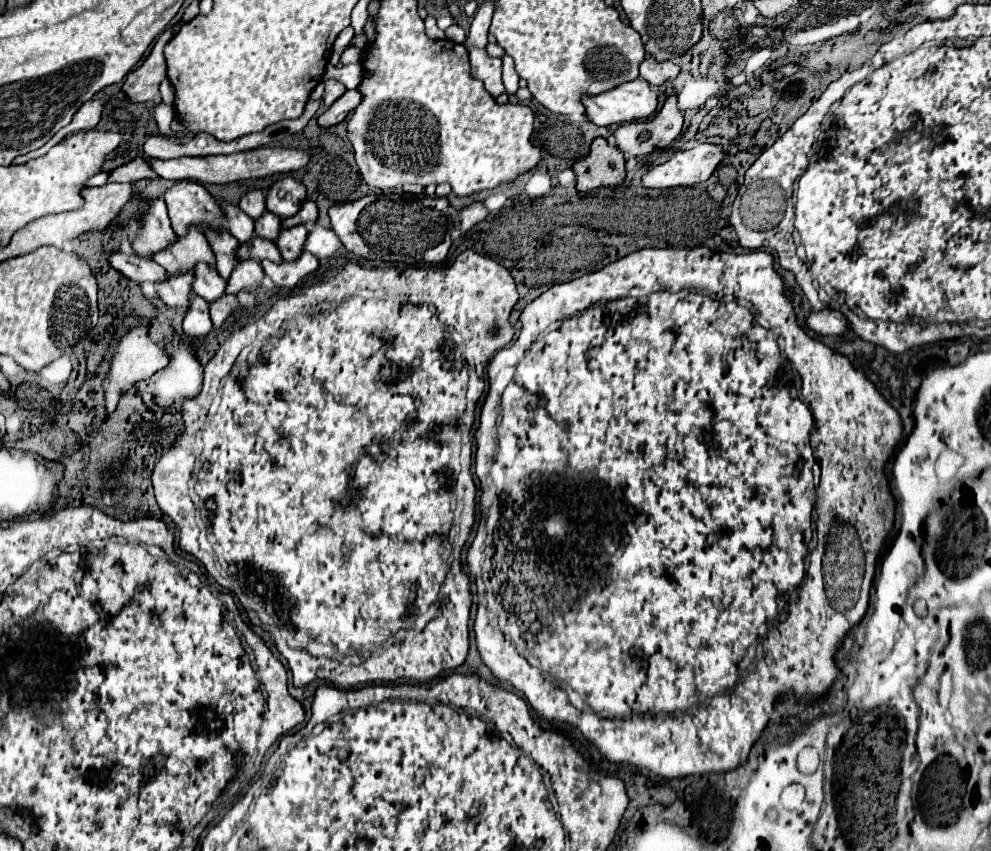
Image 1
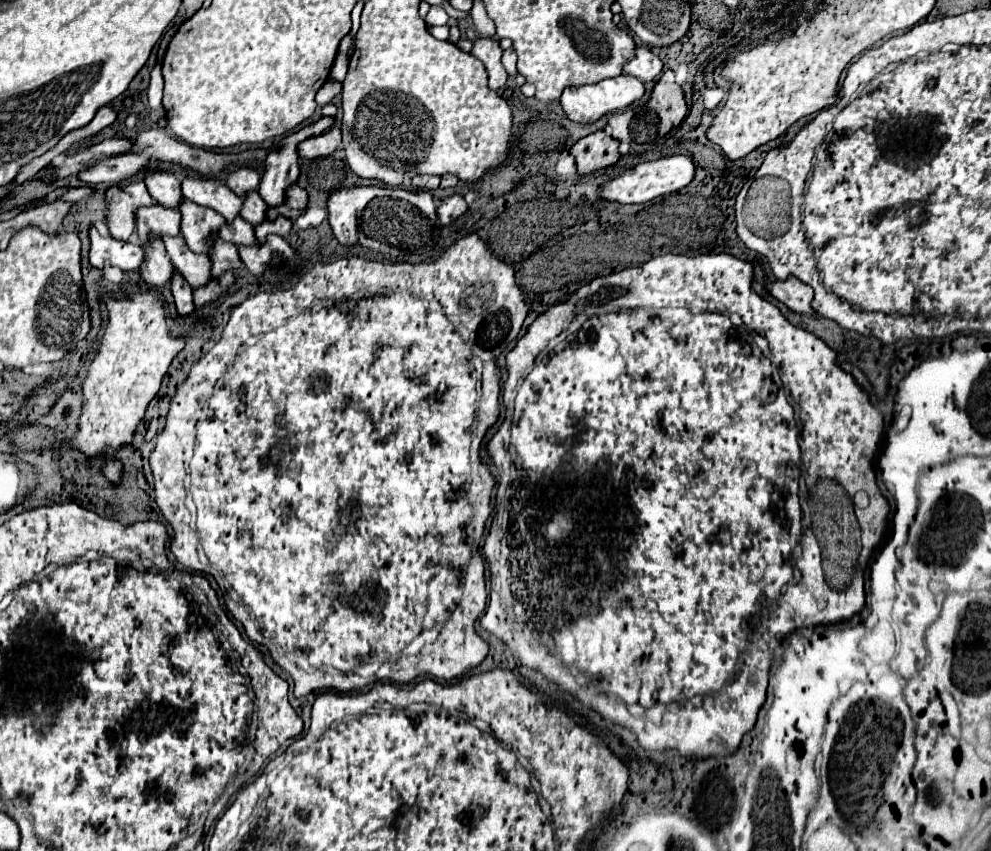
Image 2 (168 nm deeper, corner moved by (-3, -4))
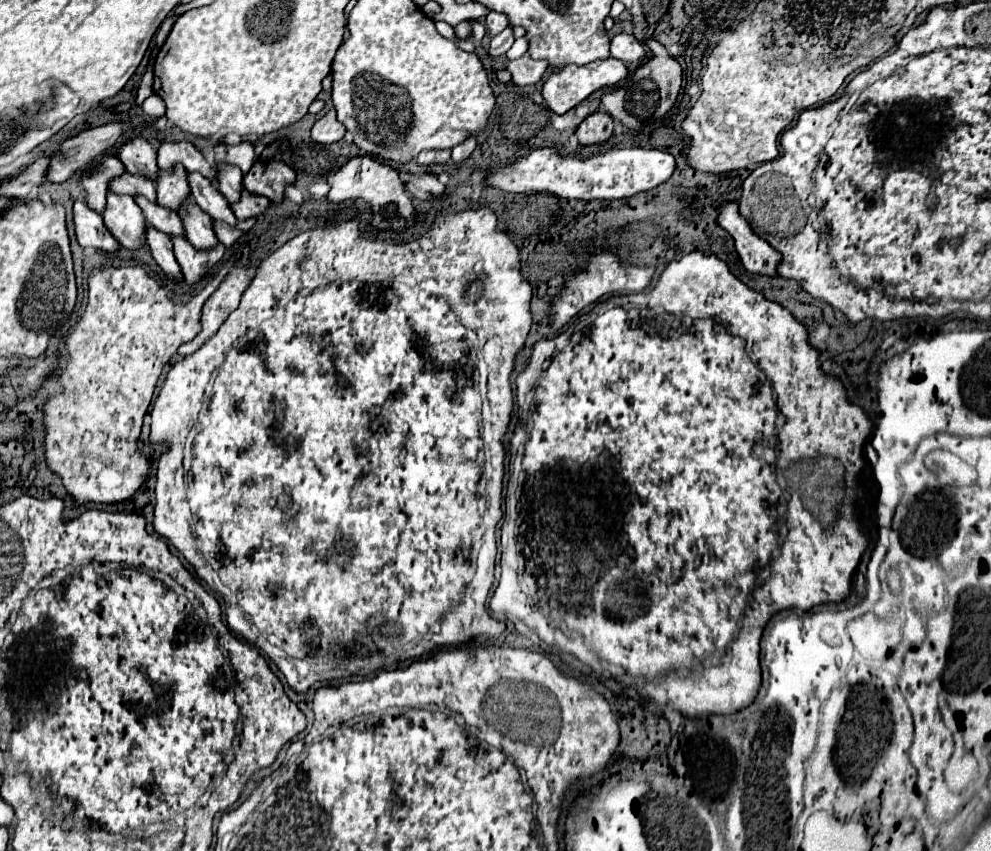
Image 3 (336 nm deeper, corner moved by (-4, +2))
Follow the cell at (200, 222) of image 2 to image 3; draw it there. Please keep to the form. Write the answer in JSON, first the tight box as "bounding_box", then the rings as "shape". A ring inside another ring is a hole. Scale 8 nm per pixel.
{"bounding_box":[155,165,191,211],"shape":[[[175,165],[171,173],[159,173],[159,179],[155,179],[159,205],[177,211],[179,203],[191,195],[187,177],[183,173],[185,173],[183,165]]]}

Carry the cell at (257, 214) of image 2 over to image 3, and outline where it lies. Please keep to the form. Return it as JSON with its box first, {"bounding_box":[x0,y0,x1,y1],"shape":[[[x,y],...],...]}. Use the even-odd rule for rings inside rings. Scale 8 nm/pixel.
{"bounding_box":[213,165,243,203],"shape":[[[217,165],[217,173],[219,173],[219,179],[215,179],[213,183],[223,193],[223,197],[229,203],[239,201],[239,193],[243,189],[243,185],[241,185],[243,173],[239,169],[235,169],[235,165]]]}

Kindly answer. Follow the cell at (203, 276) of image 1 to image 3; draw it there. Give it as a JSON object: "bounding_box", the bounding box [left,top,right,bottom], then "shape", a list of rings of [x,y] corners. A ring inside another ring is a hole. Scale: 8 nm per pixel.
{"bounding_box":[133,195,183,235],"shape":[[[135,195],[133,199],[135,199],[135,203],[139,203],[139,207],[141,207],[143,215],[147,217],[149,225],[153,225],[155,229],[159,229],[159,231],[163,231],[167,235],[183,235],[179,215],[173,209],[161,207],[157,203],[151,203],[143,195]]]}

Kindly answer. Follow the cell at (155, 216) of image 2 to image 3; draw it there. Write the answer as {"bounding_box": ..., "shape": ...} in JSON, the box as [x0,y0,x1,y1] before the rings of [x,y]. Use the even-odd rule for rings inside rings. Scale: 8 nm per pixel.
{"bounding_box":[111,173,155,201],"shape":[[[123,173],[123,177],[117,177],[111,181],[111,189],[115,193],[123,195],[145,195],[149,201],[155,201],[155,183],[151,179],[133,175],[133,173]]]}

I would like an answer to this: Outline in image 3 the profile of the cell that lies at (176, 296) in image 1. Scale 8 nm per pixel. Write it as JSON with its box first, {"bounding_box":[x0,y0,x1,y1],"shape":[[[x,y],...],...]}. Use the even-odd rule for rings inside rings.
{"bounding_box":[103,193,145,249],"shape":[[[107,193],[107,209],[103,211],[103,225],[125,249],[139,249],[145,245],[145,217],[139,205],[129,195]]]}

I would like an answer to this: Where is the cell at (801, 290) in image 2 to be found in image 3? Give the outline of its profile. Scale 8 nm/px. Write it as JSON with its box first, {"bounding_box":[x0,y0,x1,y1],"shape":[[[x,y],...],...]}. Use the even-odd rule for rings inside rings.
{"bounding_box":[717,201,781,275],"shape":[[[723,201],[719,205],[717,223],[733,237],[737,255],[747,271],[761,275],[777,275],[777,263],[781,255],[765,239],[753,233],[749,223],[739,215],[737,203]]]}

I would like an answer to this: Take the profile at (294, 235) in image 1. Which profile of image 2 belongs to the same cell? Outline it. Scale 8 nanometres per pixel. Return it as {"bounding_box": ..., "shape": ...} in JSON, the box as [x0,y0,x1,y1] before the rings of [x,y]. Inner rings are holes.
{"bounding_box":[256,217,292,243],"shape":[[[278,217],[276,221],[264,221],[262,225],[256,225],[256,237],[260,243],[266,243],[268,235],[282,235],[288,237],[292,233],[292,221],[286,217]]]}

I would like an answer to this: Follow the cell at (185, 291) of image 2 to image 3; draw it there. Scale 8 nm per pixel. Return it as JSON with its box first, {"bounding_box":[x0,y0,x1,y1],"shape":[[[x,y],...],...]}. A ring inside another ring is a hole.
{"bounding_box":[147,225,183,281],"shape":[[[147,225],[147,245],[149,245],[151,255],[153,255],[153,259],[157,261],[157,265],[159,265],[169,277],[173,277],[175,281],[181,281],[183,275],[181,275],[179,263],[177,263],[175,257],[173,257],[173,245],[171,245],[169,235],[165,235],[165,233],[157,231],[155,227]]]}

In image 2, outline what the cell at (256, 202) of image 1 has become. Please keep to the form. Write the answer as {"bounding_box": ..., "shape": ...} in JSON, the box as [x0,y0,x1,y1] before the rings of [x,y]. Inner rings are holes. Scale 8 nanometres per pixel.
{"bounding_box":[226,167,260,199],"shape":[[[242,167],[242,169],[234,171],[234,173],[228,175],[228,179],[226,179],[226,185],[228,185],[236,195],[240,195],[242,199],[244,199],[250,191],[256,191],[256,189],[258,189],[258,183],[260,183],[260,171],[258,171],[258,169],[248,169],[248,167]]]}

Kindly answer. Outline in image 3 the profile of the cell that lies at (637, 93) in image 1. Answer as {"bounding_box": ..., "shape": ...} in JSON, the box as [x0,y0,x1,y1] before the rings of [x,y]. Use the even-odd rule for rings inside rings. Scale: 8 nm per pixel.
{"bounding_box":[541,57,627,115],"shape":[[[607,57],[603,61],[593,61],[593,63],[587,63],[587,65],[581,65],[581,67],[579,65],[565,65],[563,69],[551,71],[551,75],[545,79],[545,83],[541,87],[541,95],[545,99],[545,105],[553,113],[563,115],[571,107],[575,107],[577,103],[587,99],[593,91],[597,91],[601,87],[615,85],[615,83],[619,83],[625,77],[627,77],[627,67],[619,59],[613,59],[613,57]]]}

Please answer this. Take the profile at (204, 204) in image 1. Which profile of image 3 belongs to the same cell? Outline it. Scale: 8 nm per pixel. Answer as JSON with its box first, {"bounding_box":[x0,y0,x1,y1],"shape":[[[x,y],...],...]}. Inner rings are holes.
{"bounding_box":[115,137,159,181],"shape":[[[135,137],[135,139],[127,141],[127,143],[123,143],[117,149],[115,155],[119,157],[119,161],[125,165],[125,171],[129,171],[129,173],[145,175],[151,181],[159,175],[155,147],[143,137]]]}

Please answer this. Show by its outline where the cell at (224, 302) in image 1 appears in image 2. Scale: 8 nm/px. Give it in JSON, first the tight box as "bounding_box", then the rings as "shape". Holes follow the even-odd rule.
{"bounding_box":[194,279,224,309],"shape":[[[212,279],[206,287],[194,289],[194,305],[196,305],[198,309],[202,309],[204,305],[208,305],[208,303],[220,299],[222,295],[224,295],[224,293],[222,293],[222,289],[220,289],[220,283]]]}

